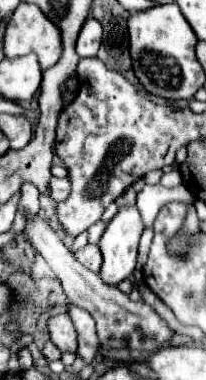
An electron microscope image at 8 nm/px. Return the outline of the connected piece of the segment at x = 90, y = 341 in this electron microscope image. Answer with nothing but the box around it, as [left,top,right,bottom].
[68,307,100,363]

